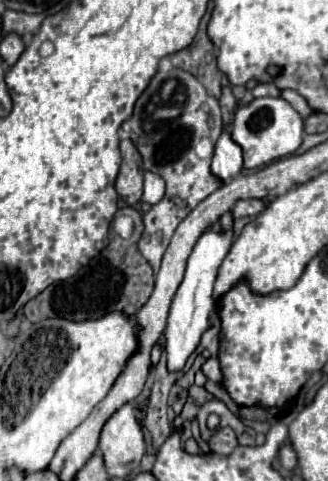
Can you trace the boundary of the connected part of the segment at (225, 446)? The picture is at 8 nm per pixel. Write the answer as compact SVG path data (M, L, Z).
M219 427L219 429L215 429L215 433L211 435L211 439L209 439L207 443L209 443L209 449L211 449L213 453L229 455L229 453L237 447L237 437L235 437L233 429L229 429L229 427Z

